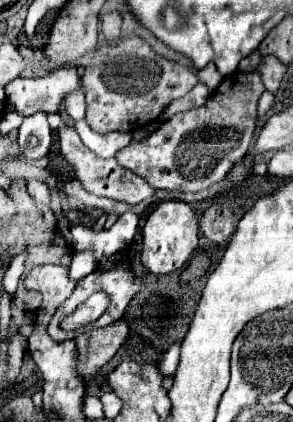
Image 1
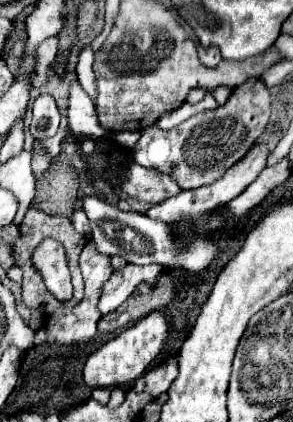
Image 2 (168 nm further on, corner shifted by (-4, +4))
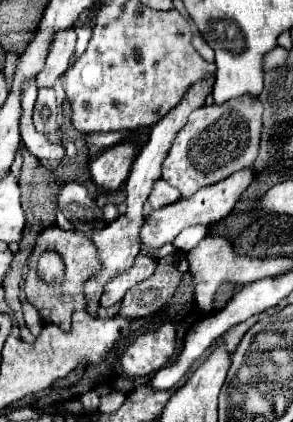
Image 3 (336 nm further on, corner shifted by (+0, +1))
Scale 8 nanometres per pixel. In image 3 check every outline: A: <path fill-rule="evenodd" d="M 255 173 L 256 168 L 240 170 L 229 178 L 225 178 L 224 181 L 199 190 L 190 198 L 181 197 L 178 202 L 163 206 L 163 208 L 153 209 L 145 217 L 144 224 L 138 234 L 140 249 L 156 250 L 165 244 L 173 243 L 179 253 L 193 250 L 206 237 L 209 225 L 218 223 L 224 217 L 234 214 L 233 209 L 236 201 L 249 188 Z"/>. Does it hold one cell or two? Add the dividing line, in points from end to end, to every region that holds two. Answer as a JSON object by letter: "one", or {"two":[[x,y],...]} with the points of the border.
{"A":{"two":[[208,225],[190,225],[173,242]]}}

